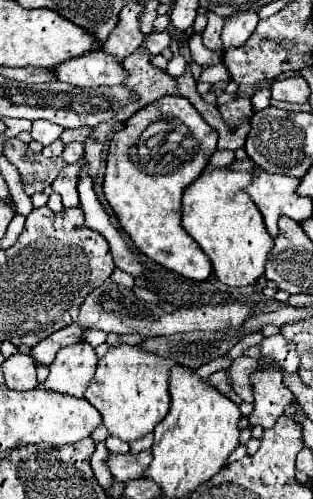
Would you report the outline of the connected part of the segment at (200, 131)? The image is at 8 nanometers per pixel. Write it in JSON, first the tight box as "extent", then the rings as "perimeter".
{"extent":[103,96,217,280],"perimeter":[[[163,96],[163,100],[155,100],[155,104],[149,104],[147,108],[135,112],[125,122],[125,126],[113,134],[107,152],[103,192],[123,230],[135,242],[139,252],[191,280],[207,280],[207,276],[211,274],[211,262],[203,254],[199,244],[181,226],[181,194],[185,186],[189,186],[209,164],[215,150],[217,132],[199,116],[191,102],[183,96]]]}

